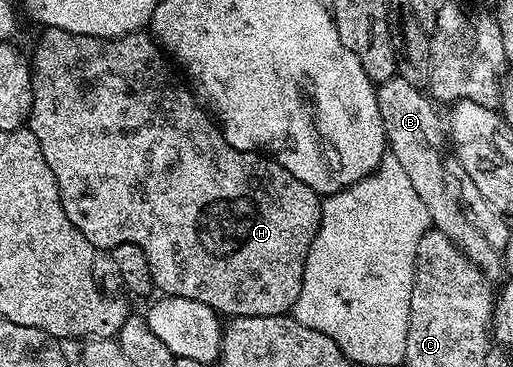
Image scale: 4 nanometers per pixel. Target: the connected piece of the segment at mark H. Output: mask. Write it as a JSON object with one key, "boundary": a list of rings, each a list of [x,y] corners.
{"boundary":[[[45,28],[42,33],[42,36],[37,40],[37,49],[34,50],[33,56],[31,55],[33,101],[31,102],[27,127],[30,132],[35,134],[35,138],[39,138],[39,150],[43,150],[43,158],[47,158],[47,166],[51,166],[51,174],[55,174],[55,182],[59,186],[59,198],[63,202],[63,210],[67,214],[67,218],[71,218],[71,226],[75,226],[75,230],[79,230],[79,234],[83,234],[83,238],[87,238],[87,242],[97,250],[112,250],[112,248],[120,244],[139,246],[143,250],[143,254],[147,254],[147,262],[151,266],[153,286],[158,293],[166,296],[178,296],[179,298],[198,300],[213,308],[214,311],[225,318],[232,318],[234,316],[283,316],[292,313],[295,302],[299,298],[299,290],[303,286],[305,259],[311,250],[311,242],[315,242],[315,234],[319,230],[322,201],[319,193],[311,190],[311,186],[299,182],[299,178],[295,178],[295,174],[291,174],[279,161],[273,159],[272,156],[260,152],[235,150],[235,146],[231,146],[227,142],[227,138],[222,134],[217,121],[202,107],[196,95],[184,83],[181,85],[179,81],[173,80],[172,74],[169,73],[170,61],[167,59],[166,53],[162,51],[156,39],[148,31],[128,32],[125,36],[115,36],[112,38],[108,36],[71,34],[67,30],[59,30],[58,28]]]}

